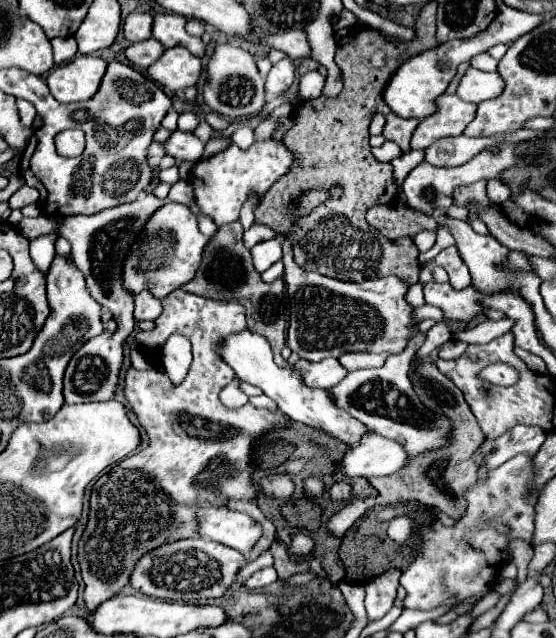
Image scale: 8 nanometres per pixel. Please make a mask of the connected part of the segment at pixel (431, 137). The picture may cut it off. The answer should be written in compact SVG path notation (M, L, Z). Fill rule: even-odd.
M440 95L436 99L436 111L422 119L412 135L412 149L426 149L440 137L462 135L466 125L476 115L474 103L466 103L456 95Z

